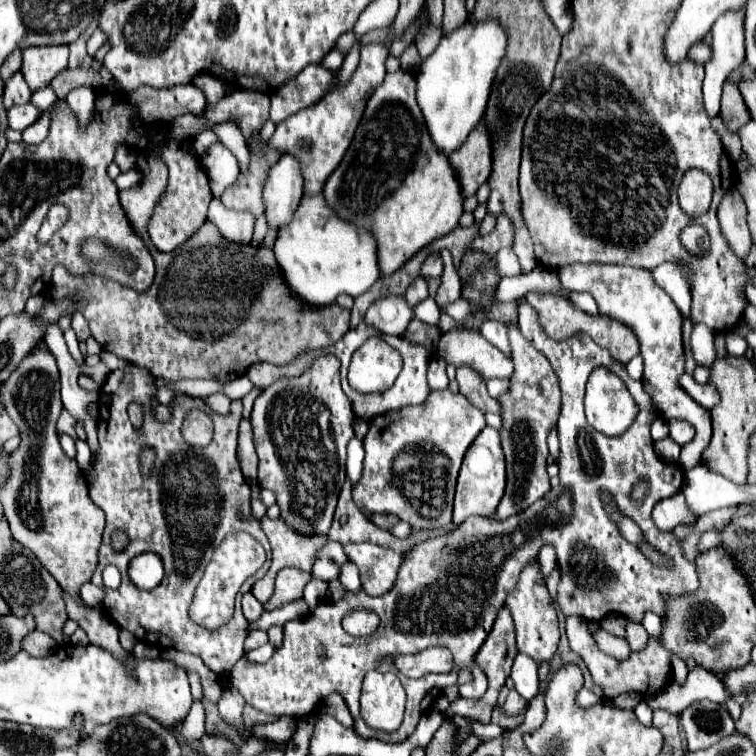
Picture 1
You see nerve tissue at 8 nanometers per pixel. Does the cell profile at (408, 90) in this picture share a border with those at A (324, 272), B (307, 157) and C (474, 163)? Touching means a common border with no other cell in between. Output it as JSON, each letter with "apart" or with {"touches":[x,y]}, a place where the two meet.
{"A":{"touches":[356,226]},"B":{"touches":[353,134]},"C":{"touches":[456,178]}}

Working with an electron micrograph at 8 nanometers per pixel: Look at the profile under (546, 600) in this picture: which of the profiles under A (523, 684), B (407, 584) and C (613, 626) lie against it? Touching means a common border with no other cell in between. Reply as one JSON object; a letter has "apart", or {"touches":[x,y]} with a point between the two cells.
{"A":{"touches":[529,656]},"B":{"touches":[517,580]},"C":"apart"}

